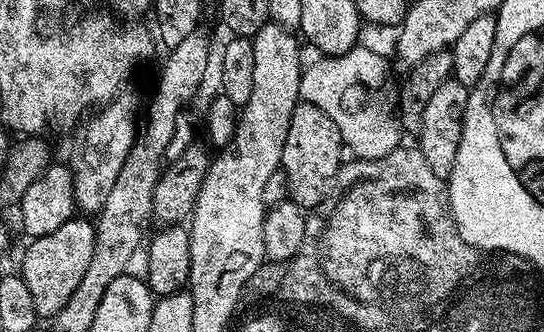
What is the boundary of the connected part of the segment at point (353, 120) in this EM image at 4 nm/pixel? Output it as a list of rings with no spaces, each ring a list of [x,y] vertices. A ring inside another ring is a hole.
[[[358,45],[352,47],[347,53],[342,55],[334,55],[332,57],[318,58],[318,63],[313,63],[304,68],[301,73],[301,84],[299,85],[299,93],[301,99],[306,103],[315,105],[323,113],[327,113],[327,117],[331,117],[331,121],[335,121],[335,125],[341,134],[342,144],[346,148],[349,147],[352,153],[358,159],[377,159],[387,157],[387,153],[391,153],[396,147],[402,146],[403,128],[401,120],[387,104],[381,100],[381,90],[385,87],[385,82],[389,79],[389,63],[377,51],[372,51],[369,47]]]

